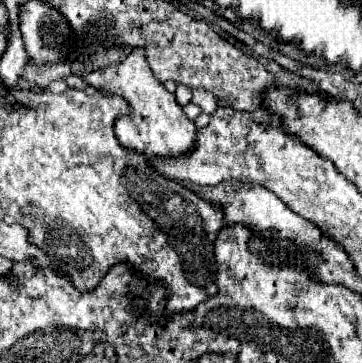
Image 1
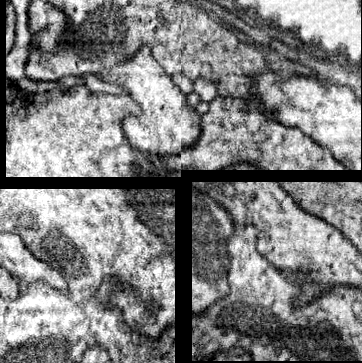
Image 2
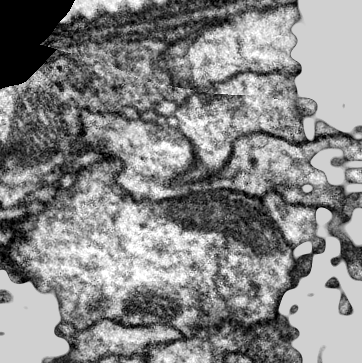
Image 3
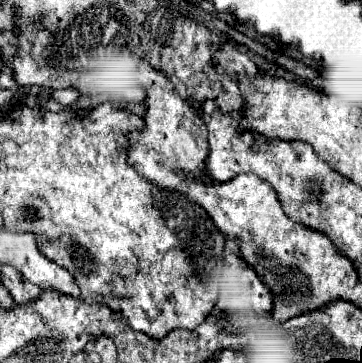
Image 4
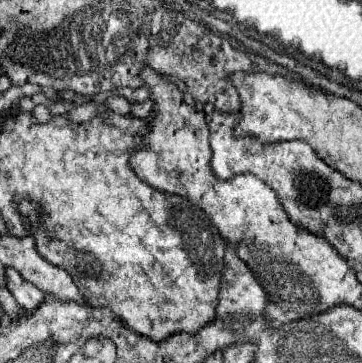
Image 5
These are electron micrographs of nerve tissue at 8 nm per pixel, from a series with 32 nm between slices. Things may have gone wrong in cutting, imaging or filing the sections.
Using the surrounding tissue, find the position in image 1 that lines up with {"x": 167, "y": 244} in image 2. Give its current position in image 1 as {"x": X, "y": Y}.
{"x": 173, "y": 237}

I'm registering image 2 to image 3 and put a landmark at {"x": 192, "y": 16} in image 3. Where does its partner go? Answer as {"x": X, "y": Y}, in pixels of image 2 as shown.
{"x": 299, "y": 57}

